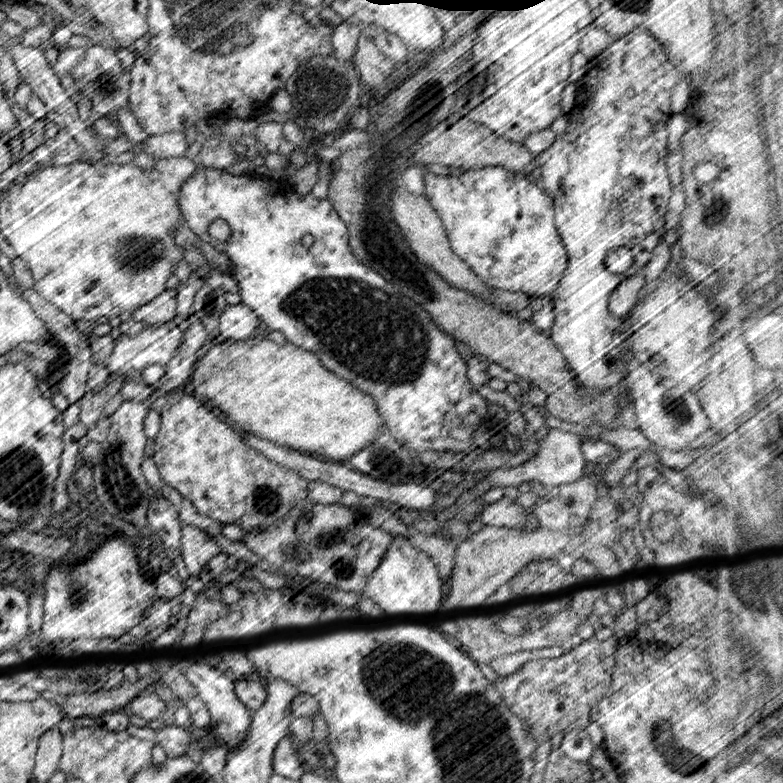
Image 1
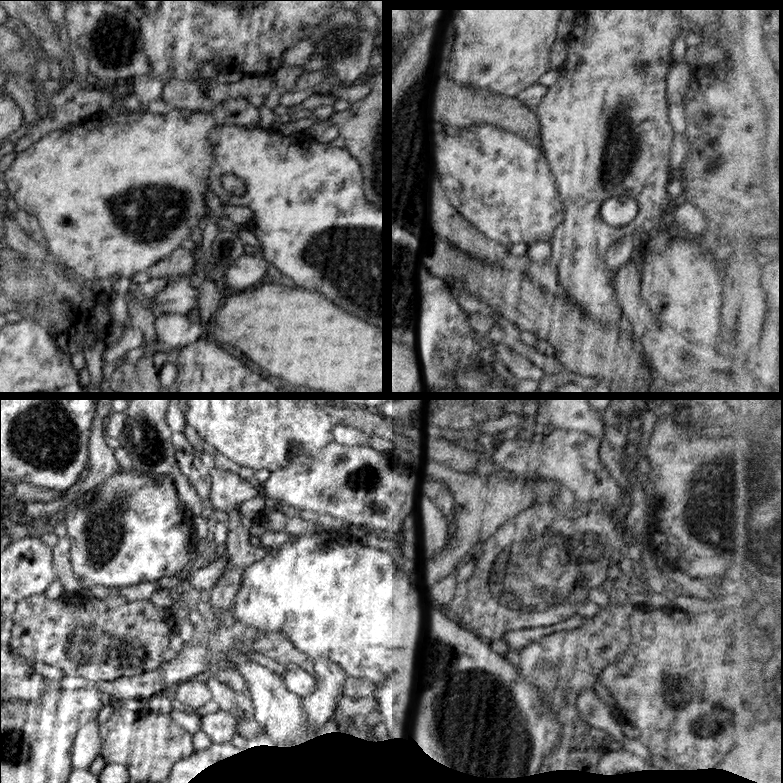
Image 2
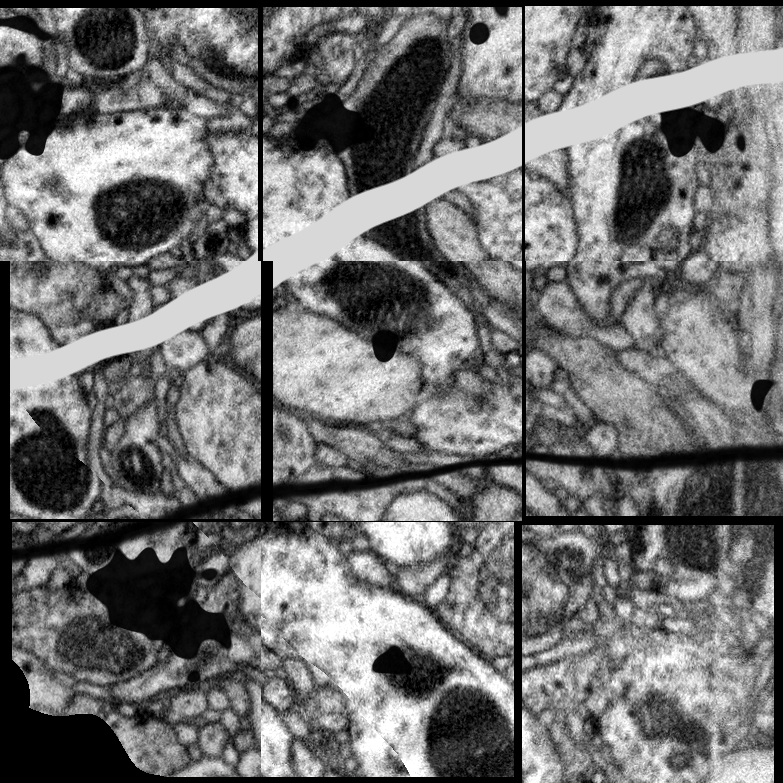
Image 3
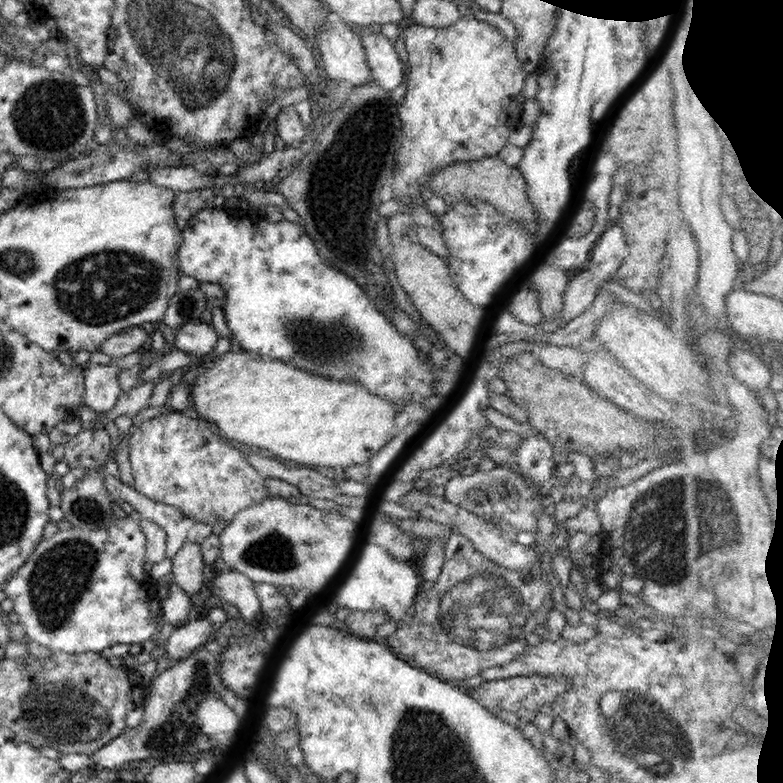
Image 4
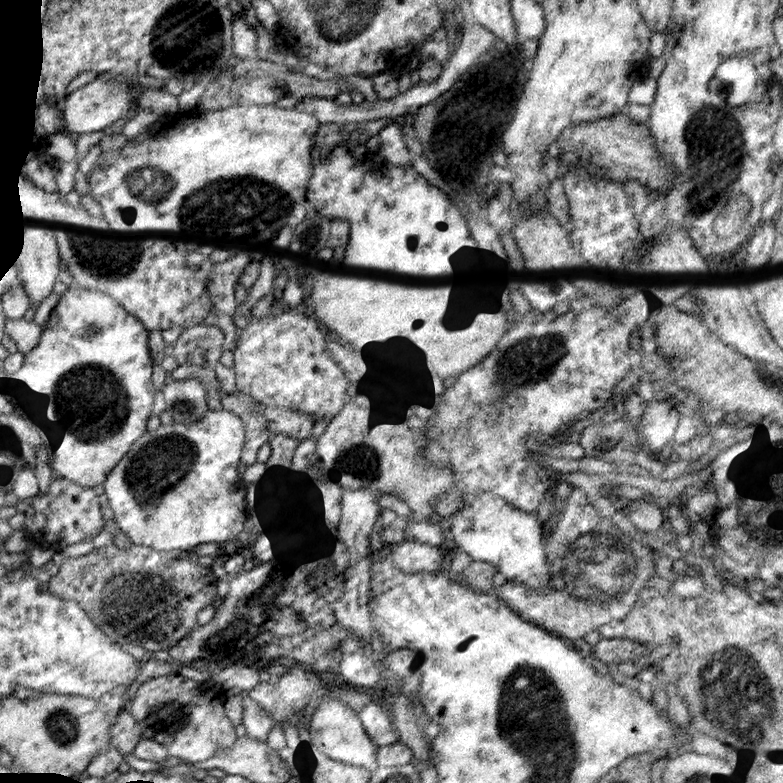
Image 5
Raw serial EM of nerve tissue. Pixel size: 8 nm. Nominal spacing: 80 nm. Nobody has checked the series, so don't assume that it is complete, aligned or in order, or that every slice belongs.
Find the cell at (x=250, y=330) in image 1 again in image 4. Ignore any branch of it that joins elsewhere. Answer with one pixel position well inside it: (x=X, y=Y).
(x=198, y=338)

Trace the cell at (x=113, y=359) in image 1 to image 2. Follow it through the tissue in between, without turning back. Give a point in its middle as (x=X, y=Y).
(x=179, y=298)

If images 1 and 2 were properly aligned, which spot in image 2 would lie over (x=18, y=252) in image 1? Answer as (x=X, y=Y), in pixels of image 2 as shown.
(x=28, y=211)

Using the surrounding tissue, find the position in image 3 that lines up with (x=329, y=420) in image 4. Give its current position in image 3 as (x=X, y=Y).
(x=371, y=374)

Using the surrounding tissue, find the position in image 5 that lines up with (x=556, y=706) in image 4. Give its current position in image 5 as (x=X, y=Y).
(x=658, y=666)

